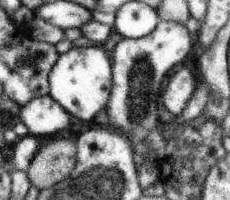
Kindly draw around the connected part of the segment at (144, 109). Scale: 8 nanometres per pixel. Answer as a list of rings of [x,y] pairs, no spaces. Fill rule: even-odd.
[[[159,20],[157,27],[149,35],[139,39],[125,38],[109,53],[112,60],[112,90],[106,105],[109,117],[107,127],[124,133],[130,139],[136,150],[134,154],[137,165],[149,150],[142,141],[149,132],[162,131],[158,116],[161,110],[163,78],[187,58],[193,49],[191,37],[185,24]]]

